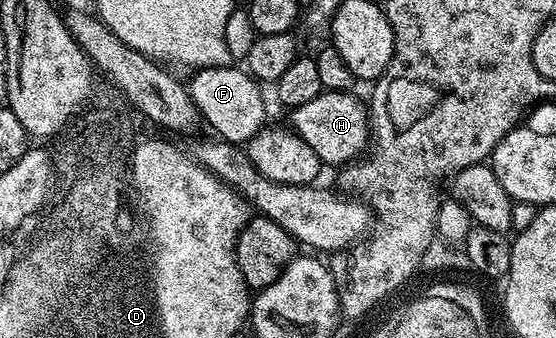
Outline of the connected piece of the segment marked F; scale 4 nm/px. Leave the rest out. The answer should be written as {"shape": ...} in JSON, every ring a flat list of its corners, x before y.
{"shape":[[236,65,214,66,212,68,197,70,193,76,192,83,189,82,188,85,190,97,193,99,194,105,197,107,203,120,205,122,206,120,208,121,209,125,217,132,215,133,217,136,228,142,242,145,248,143,259,129,265,126,268,118,266,118,264,97,260,91,262,87,259,82,250,76,247,70,240,67,238,69]]}

